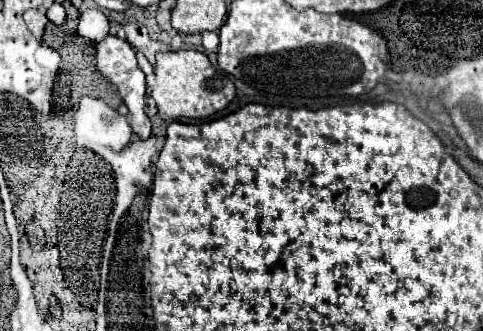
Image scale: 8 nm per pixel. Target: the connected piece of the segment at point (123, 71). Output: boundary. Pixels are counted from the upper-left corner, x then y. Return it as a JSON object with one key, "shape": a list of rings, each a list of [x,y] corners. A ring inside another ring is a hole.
{"shape":[[[106,36],[96,44],[96,68],[98,72],[108,78],[120,92],[124,104],[128,106],[128,124],[132,126],[134,134],[138,134],[142,140],[150,136],[150,118],[144,112],[146,106],[146,82],[144,82],[144,72],[138,68],[136,56],[132,46],[116,36]]]}

